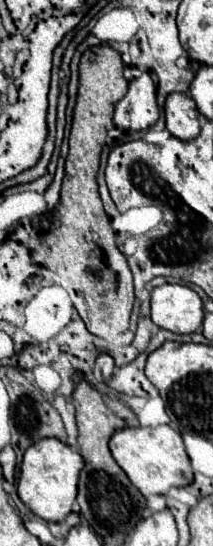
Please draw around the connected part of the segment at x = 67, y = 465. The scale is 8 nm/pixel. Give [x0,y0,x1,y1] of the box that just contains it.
[17,437,85,521]

